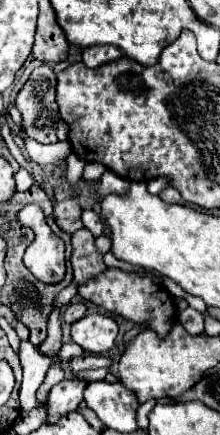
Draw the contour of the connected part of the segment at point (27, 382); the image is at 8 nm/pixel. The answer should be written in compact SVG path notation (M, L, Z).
M28 340L20 344L18 358L24 370L22 376L22 388L20 388L20 408L22 410L32 410L36 406L36 390L42 384L46 376L46 368L50 366L50 358L42 356Z

